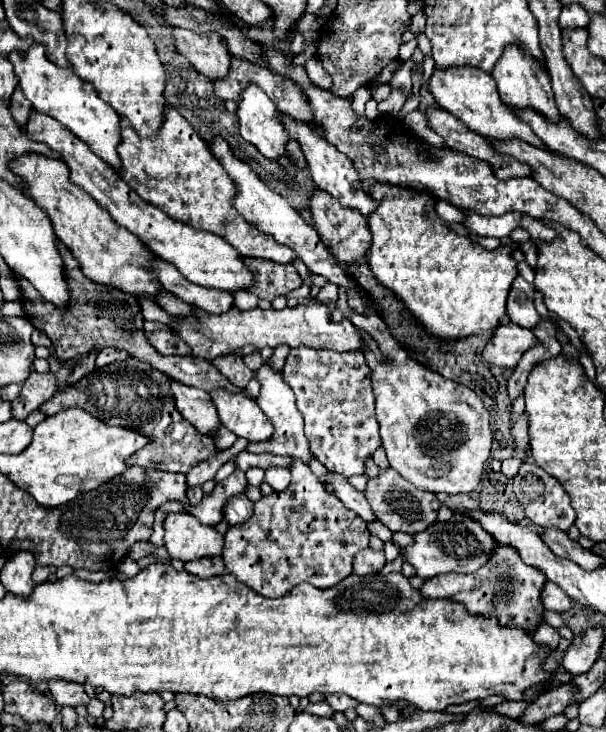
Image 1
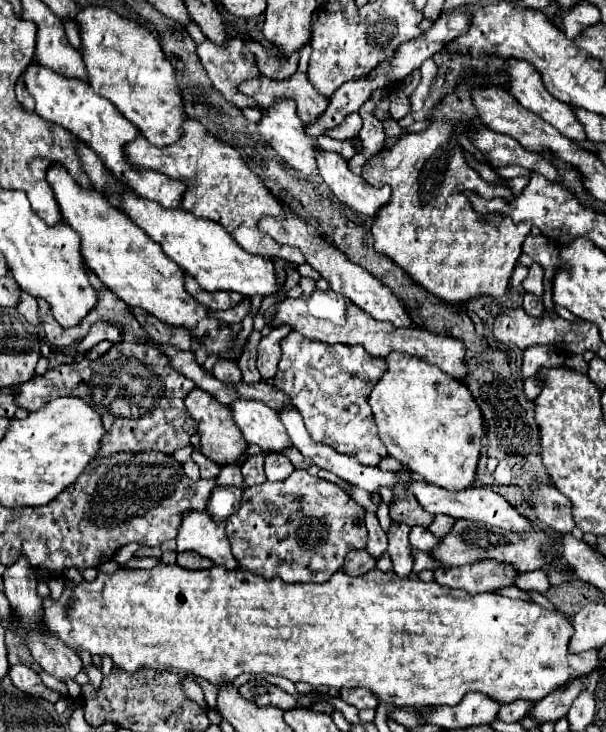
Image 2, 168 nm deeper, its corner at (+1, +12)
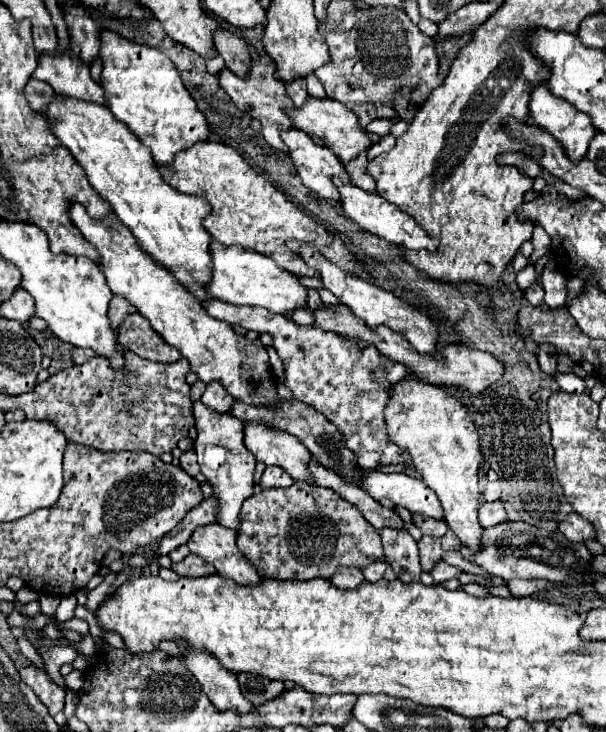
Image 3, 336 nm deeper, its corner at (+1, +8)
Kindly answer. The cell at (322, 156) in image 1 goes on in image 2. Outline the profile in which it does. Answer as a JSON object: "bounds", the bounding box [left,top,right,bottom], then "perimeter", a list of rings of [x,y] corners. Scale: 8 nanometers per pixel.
{"bounds":[316,150,390,216],"perimeter":[[[316,150],[316,162],[322,180],[328,184],[332,194],[360,214],[374,216],[378,208],[382,208],[390,198],[388,186],[384,192],[366,184],[362,176],[352,174],[352,170],[348,168],[348,160],[342,158],[338,152]]]}

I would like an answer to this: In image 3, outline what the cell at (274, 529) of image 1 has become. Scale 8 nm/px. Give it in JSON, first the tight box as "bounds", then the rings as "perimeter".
{"bounds":[238,482,384,580],"perimeter":[[[294,482],[290,488],[258,490],[240,512],[238,548],[256,564],[264,578],[312,580],[328,578],[340,566],[364,570],[376,560],[384,560],[378,530],[364,520],[360,510],[328,488],[308,488]]]}

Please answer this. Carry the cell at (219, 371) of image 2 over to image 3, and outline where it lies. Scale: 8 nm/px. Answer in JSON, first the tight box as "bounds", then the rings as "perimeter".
{"bounds":[200,382,234,414],"perimeter":[[[214,382],[206,386],[206,392],[202,394],[200,402],[222,414],[230,414],[234,404],[232,396],[228,396],[228,392],[224,392],[224,388],[220,388],[220,384],[214,384]]]}

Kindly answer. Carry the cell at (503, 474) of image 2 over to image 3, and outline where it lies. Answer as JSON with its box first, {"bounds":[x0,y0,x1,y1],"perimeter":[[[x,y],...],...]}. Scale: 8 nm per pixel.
{"bounds":[482,480,500,502],"perimeter":[[[500,480],[488,482],[482,492],[482,498],[484,498],[484,502],[496,502],[500,498]]]}

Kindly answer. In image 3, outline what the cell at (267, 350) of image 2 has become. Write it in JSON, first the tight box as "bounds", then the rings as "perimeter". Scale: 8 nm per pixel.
{"bounds":[291,309,314,326],"perimeter":[[[299,309],[295,311],[291,318],[298,326],[310,326],[314,323],[312,312],[306,309]]]}

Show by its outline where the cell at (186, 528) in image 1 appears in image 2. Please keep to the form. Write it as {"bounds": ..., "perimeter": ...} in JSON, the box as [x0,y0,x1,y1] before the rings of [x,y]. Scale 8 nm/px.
{"bounds":[176,510,236,568],"perimeter":[[[188,510],[182,514],[182,524],[176,534],[178,552],[198,552],[200,556],[210,558],[218,566],[236,568],[236,560],[230,552],[230,544],[226,540],[224,522],[214,522],[206,512]]]}

